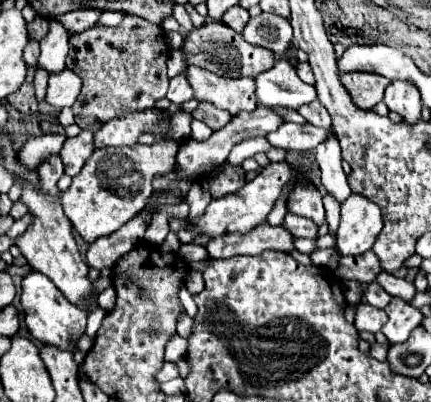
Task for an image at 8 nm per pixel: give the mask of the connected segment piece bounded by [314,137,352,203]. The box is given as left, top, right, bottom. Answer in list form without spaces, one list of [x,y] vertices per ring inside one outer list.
[[[330,137],[326,143],[318,145],[316,147],[316,163],[320,167],[320,179],[322,179],[322,185],[326,187],[326,191],[338,201],[346,201],[352,191],[348,187],[348,181],[346,181],[346,173],[342,171],[342,157],[340,157],[340,145],[338,145],[338,139],[336,137]]]

